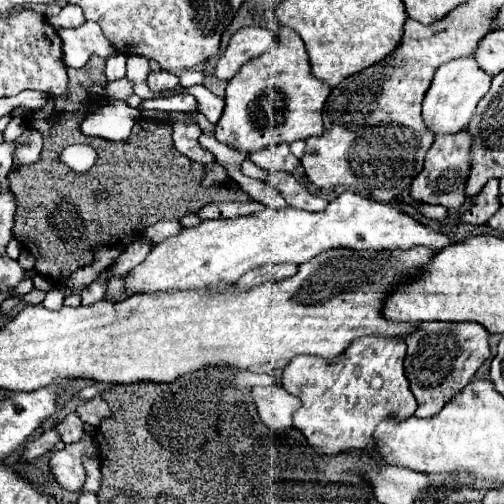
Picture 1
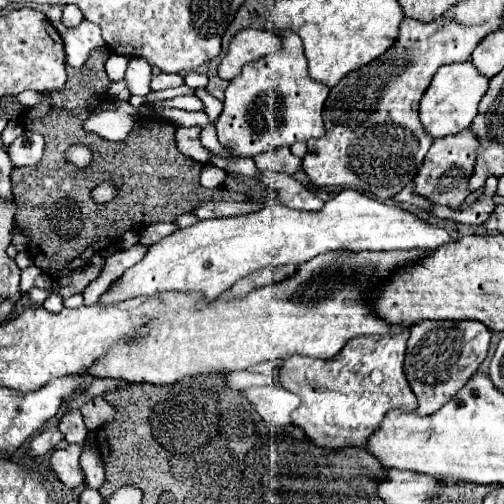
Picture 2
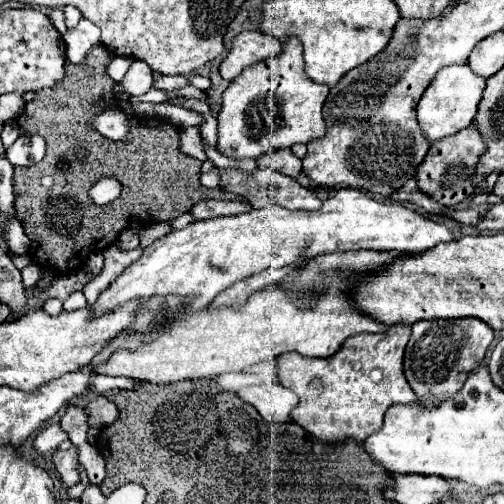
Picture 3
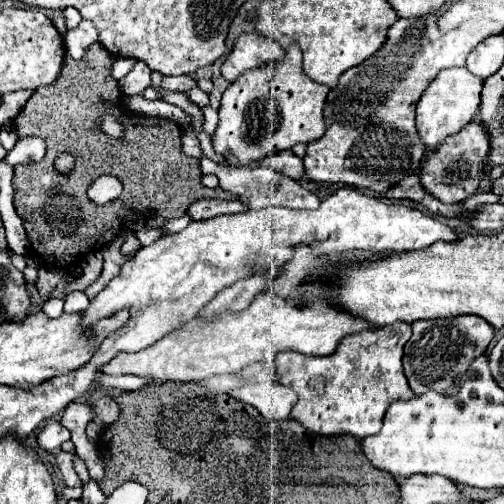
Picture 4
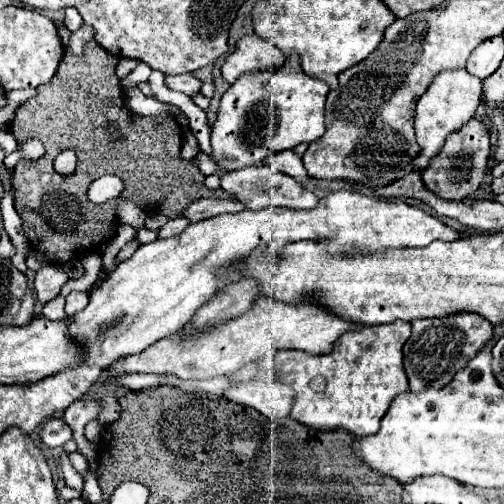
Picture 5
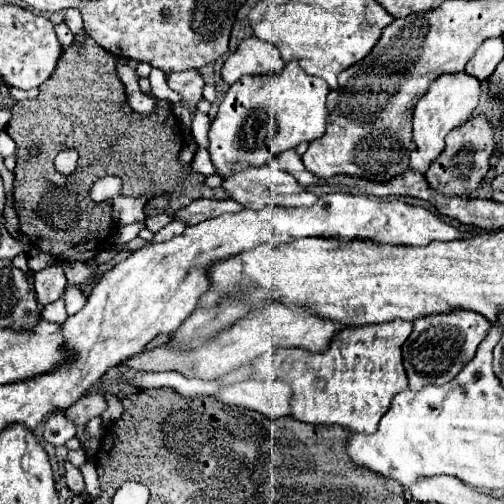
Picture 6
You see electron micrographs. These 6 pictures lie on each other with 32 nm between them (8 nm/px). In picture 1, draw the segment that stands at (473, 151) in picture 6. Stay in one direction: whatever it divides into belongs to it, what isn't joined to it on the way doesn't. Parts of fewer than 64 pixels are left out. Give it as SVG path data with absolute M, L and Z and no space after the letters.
M468 130L458 134L448 134L448 136L436 136L432 148L424 158L422 172L412 182L410 188L412 196L416 196L416 200L424 200L426 204L442 204L448 210L458 210L466 200L466 180L472 168L470 164L472 146L474 140Z

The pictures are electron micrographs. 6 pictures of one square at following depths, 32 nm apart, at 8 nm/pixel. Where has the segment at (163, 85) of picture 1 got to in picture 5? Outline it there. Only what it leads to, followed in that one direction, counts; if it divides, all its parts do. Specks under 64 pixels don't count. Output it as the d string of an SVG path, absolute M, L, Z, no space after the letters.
M184 72L184 74L166 76L166 86L172 88L172 90L178 90L182 94L186 94L188 98L194 98L196 94L200 94L202 80L198 80L192 72Z

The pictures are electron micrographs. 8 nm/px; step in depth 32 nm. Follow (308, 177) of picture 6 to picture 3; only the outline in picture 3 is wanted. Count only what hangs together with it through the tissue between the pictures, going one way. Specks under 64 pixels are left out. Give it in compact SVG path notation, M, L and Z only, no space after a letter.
M288 148L274 150L266 156L260 156L258 166L260 168L272 168L276 172L290 176L290 178L298 178L298 174L302 172L302 160L298 156L294 156L292 150L288 150Z

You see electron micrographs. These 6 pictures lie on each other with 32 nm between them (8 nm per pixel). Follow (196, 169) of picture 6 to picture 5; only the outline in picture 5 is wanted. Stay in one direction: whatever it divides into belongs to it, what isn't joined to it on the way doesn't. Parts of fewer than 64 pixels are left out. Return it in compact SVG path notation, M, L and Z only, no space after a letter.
M200 152L196 156L196 166L200 172L204 172L204 176L210 174L218 174L222 180L222 188L228 190L228 194L232 194L238 202L242 202L246 208L250 210L262 210L266 206L286 206L286 208L314 208L318 204L318 196L308 192L302 184L298 184L292 176L278 172L276 168L272 168L270 164L264 166L248 166L242 170L234 170L234 172L220 172L220 168L210 160L210 156L206 152Z

